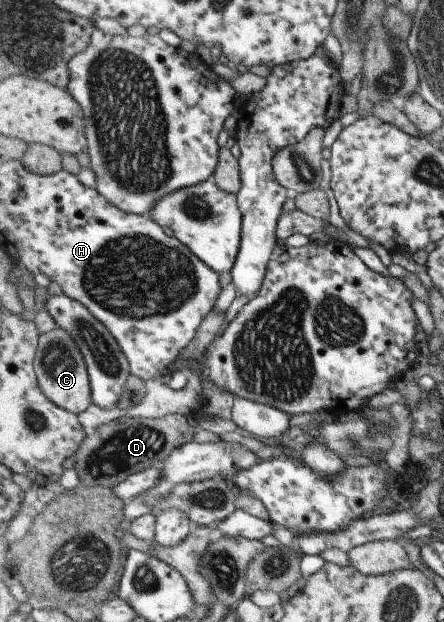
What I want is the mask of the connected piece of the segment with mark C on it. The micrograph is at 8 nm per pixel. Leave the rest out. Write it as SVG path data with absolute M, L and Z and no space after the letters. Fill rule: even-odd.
M57 327L54 331L41 335L35 368L46 397L49 397L56 405L62 406L62 409L78 415L94 403L86 359L78 343L64 329Z

